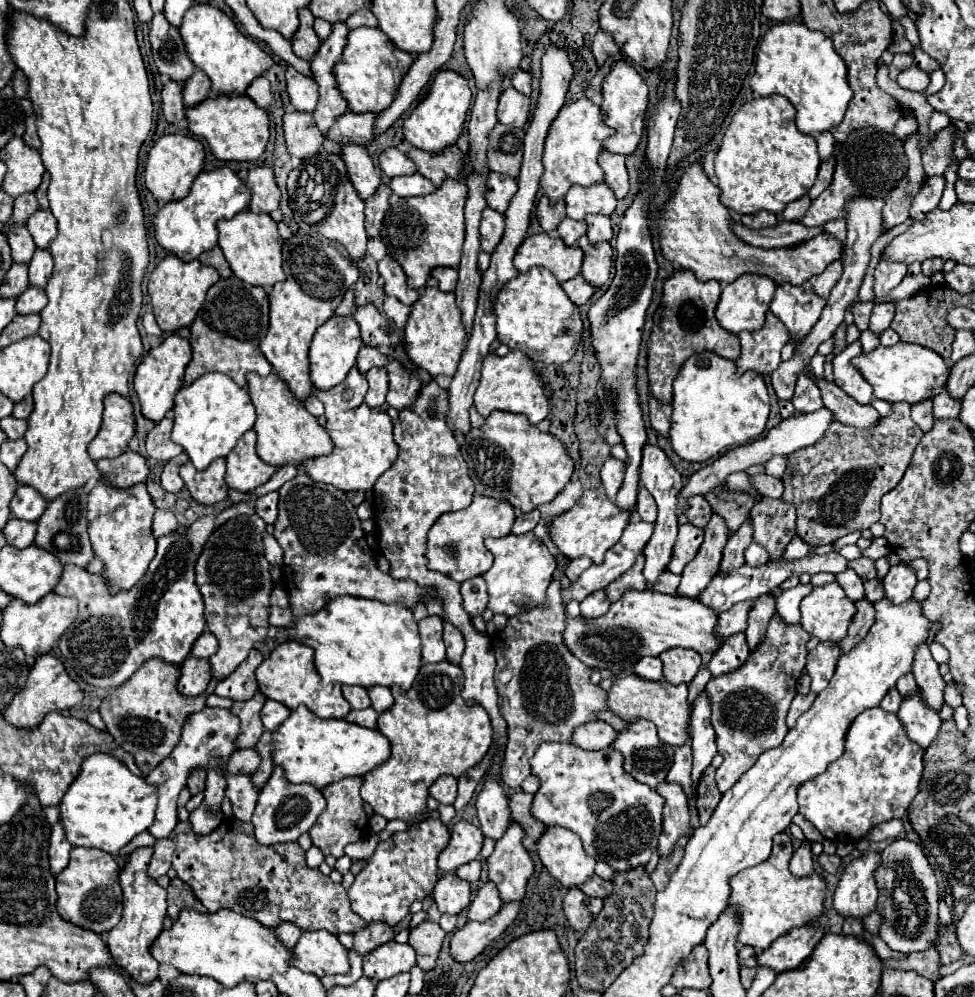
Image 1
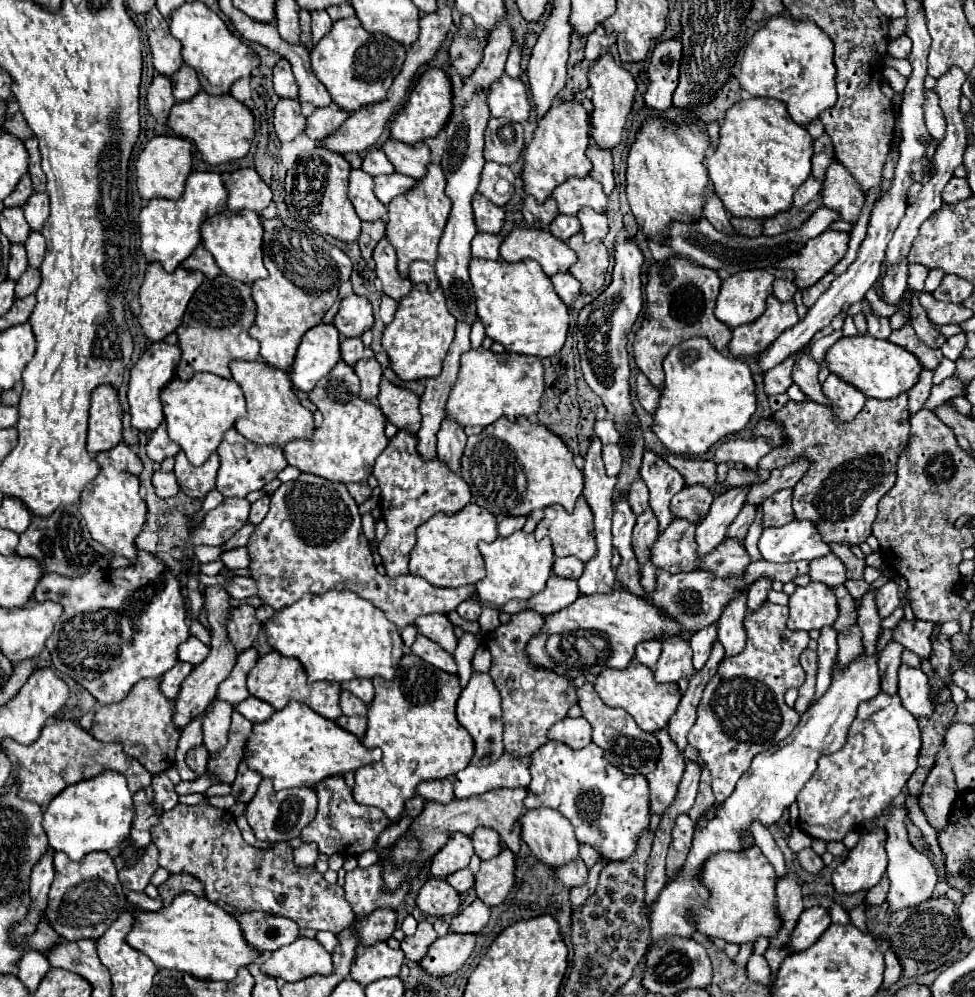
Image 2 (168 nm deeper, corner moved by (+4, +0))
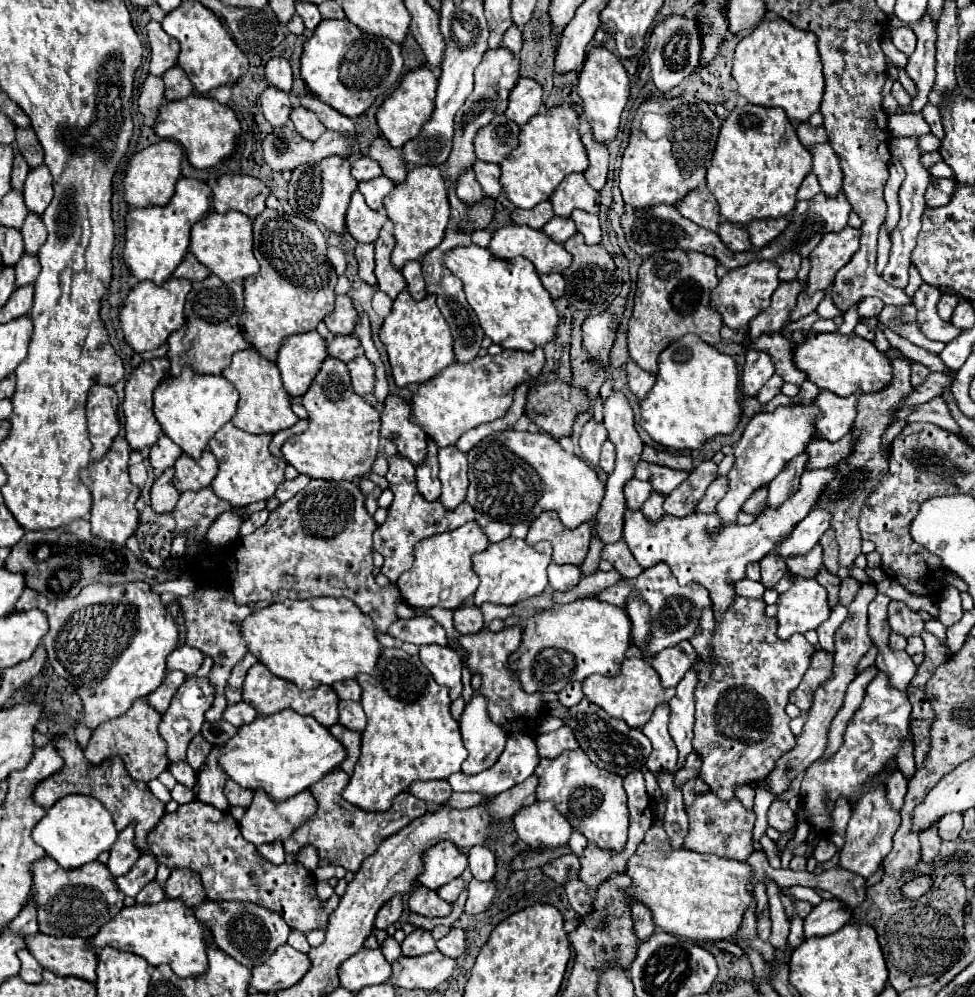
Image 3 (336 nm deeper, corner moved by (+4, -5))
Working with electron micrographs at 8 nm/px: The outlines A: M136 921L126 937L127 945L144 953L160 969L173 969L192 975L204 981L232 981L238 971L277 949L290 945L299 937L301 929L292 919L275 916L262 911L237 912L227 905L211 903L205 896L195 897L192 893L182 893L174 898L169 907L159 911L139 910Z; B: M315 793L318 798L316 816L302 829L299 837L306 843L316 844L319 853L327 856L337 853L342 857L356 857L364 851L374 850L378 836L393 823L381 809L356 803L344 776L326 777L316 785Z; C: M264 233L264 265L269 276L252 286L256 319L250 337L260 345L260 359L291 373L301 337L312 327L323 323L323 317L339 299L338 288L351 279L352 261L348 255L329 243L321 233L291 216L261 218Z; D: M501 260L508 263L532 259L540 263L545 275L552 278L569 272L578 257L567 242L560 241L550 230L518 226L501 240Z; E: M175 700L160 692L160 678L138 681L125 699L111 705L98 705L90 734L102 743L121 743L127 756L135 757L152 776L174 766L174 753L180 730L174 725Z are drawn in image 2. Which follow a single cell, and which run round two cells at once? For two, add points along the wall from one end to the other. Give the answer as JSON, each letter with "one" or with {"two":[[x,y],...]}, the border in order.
{"A":{"two":[[221,905],[234,915],[244,938],[264,955]]},"B":"one","C":"one","D":"one","E":"one"}

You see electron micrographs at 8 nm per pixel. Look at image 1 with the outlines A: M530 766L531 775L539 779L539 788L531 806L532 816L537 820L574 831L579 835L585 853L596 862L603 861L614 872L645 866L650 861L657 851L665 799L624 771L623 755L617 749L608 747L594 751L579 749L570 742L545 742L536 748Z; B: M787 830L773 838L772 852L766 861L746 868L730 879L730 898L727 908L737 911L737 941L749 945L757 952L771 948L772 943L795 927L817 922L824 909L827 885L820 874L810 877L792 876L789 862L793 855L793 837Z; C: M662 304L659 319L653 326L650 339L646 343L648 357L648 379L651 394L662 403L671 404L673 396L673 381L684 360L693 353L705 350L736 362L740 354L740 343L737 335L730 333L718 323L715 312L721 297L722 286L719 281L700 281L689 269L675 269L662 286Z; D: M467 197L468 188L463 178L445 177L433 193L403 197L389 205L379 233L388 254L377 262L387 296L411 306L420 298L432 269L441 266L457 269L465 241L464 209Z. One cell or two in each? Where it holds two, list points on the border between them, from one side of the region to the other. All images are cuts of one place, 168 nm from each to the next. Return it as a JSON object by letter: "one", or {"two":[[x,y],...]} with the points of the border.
{"A":"one","B":"one","C":"one","D":{"two":[[387,255],[389,254],[399,265],[405,275],[406,282],[412,288],[421,291]]}}

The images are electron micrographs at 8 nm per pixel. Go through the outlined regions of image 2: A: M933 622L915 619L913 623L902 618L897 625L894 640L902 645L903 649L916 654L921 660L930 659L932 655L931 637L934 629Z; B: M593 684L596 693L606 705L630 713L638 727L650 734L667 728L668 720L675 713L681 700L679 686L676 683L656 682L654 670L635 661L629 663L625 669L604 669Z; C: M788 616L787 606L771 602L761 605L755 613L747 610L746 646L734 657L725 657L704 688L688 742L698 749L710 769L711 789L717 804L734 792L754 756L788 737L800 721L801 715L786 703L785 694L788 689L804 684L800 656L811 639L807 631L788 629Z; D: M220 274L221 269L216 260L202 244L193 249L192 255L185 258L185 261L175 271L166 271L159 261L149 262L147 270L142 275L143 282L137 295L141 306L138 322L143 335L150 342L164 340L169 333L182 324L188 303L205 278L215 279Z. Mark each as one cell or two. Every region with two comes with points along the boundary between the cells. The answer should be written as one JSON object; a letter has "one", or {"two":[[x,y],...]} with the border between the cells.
{"A":"one","B":"one","C":"one","D":{"two":[[181,263],[186,268],[199,270],[205,277]]}}

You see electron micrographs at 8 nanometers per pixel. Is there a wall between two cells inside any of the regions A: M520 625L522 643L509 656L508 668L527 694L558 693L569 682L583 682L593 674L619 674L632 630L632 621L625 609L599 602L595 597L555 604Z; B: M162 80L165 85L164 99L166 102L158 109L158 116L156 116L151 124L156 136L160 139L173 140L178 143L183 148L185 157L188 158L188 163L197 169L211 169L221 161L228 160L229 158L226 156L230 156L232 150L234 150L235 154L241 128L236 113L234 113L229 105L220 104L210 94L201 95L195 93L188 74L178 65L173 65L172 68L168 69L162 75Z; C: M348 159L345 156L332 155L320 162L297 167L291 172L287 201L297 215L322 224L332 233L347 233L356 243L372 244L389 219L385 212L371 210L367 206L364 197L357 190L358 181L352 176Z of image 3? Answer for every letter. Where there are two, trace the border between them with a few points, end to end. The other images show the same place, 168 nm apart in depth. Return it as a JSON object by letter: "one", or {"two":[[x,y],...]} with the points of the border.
{"A":"one","B":{"two":[[194,93],[189,93],[183,98],[171,99],[166,102]]},"C":{"two":[[356,189],[351,194],[345,209],[346,232]]}}

